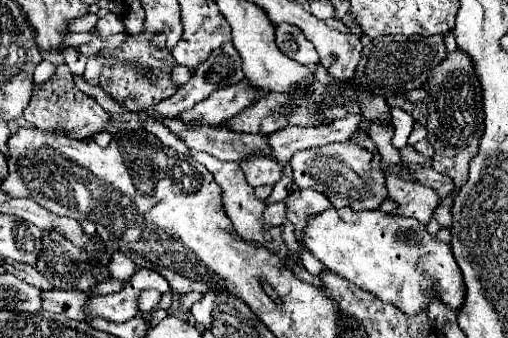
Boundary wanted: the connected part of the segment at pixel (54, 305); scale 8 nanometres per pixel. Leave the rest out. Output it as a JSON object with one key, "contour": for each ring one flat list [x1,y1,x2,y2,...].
{"contour":[[50,290,42,292,44,296,44,306,42,310,54,312,54,314,64,314,74,320,86,320,84,316,84,304,88,296,84,292,60,292,60,290]]}

